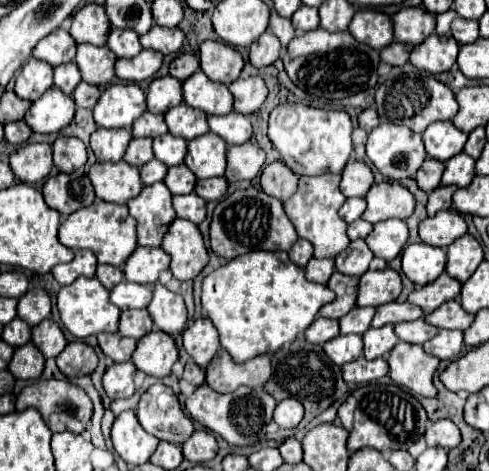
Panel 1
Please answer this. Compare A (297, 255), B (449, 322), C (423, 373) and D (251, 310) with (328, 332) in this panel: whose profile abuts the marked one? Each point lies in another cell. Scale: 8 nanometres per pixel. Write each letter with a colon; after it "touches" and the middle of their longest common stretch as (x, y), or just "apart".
A: apart
B: apart
C: apart
D: touches (309, 324)

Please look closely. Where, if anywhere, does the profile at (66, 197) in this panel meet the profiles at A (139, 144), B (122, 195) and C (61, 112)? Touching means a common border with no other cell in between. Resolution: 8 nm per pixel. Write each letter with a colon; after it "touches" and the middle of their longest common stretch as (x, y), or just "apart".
A: apart
B: touches (91, 185)
C: apart

